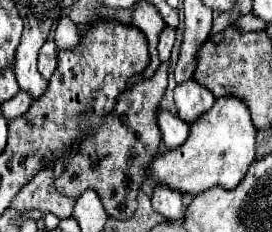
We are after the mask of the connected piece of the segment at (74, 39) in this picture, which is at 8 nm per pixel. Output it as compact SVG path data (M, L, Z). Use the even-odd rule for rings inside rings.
M61 17L55 27L55 43L59 49L73 49L79 45L79 29L69 17Z

